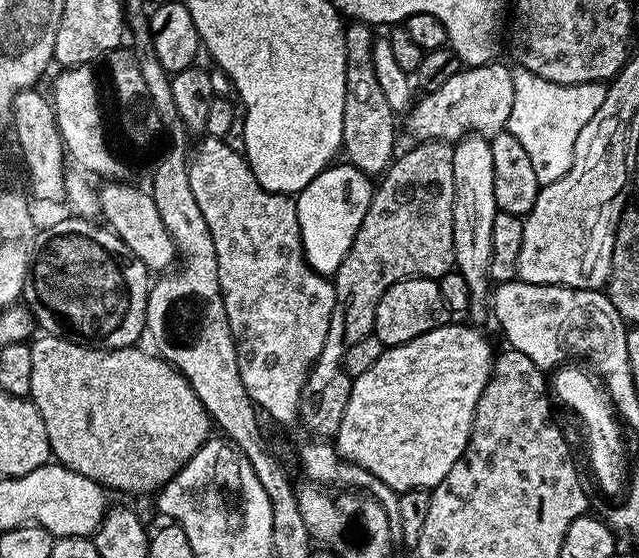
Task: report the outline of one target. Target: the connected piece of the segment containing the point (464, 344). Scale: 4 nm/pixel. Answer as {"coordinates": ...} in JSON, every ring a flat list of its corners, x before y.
{"coordinates":[[469,325,437,326,432,328,432,332,424,332,424,336,416,336,416,340,408,340,408,344,383,349,380,360,376,360,376,364,372,364,372,368,368,368,368,372,364,372,359,378,354,379,352,396,348,396,348,408,344,412,344,420,340,420,340,428,336,435,336,445,341,457,348,462,356,463,360,468,368,468,368,472,372,472,374,476,380,476,380,480,384,480,384,484,388,484,388,488,399,492,404,490,431,491,440,484,440,480,444,480,444,476,448,476,448,472,452,472,452,464,456,464,456,460,460,460,462,453,466,451,474,423,476,404,480,404,480,396,488,384,496,357,496,349,494,350,493,344,490,343,489,336,477,325]]}

